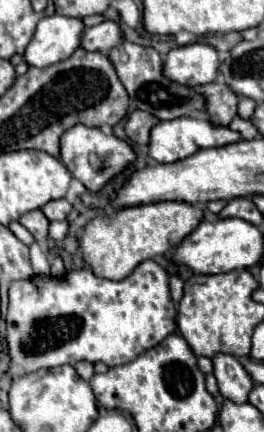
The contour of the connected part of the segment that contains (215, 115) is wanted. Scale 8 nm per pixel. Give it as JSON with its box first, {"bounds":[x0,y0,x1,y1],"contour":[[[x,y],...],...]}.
{"bounds":[197,81,237,127],"contour":[[[223,81],[201,85],[197,91],[201,91],[201,95],[205,95],[205,103],[209,103],[209,107],[205,107],[205,113],[209,115],[211,123],[227,127],[237,113],[237,95]]]}

